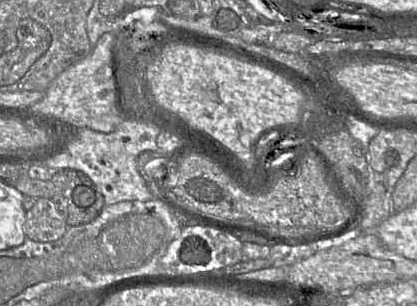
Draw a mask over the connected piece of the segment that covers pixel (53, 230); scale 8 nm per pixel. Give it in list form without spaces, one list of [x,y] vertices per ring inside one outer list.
[[[37,198],[35,205],[26,211],[24,232],[28,239],[53,242],[60,239],[69,228],[55,203],[48,198]]]

